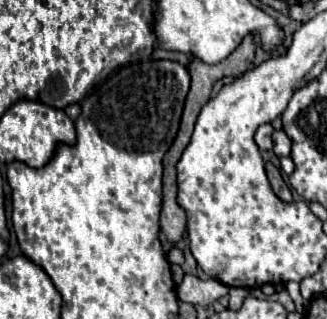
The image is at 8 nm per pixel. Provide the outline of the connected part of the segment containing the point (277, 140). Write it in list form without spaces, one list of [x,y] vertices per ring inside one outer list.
[[[283,129],[273,133],[273,151],[277,157],[289,157],[291,155],[291,141]]]

